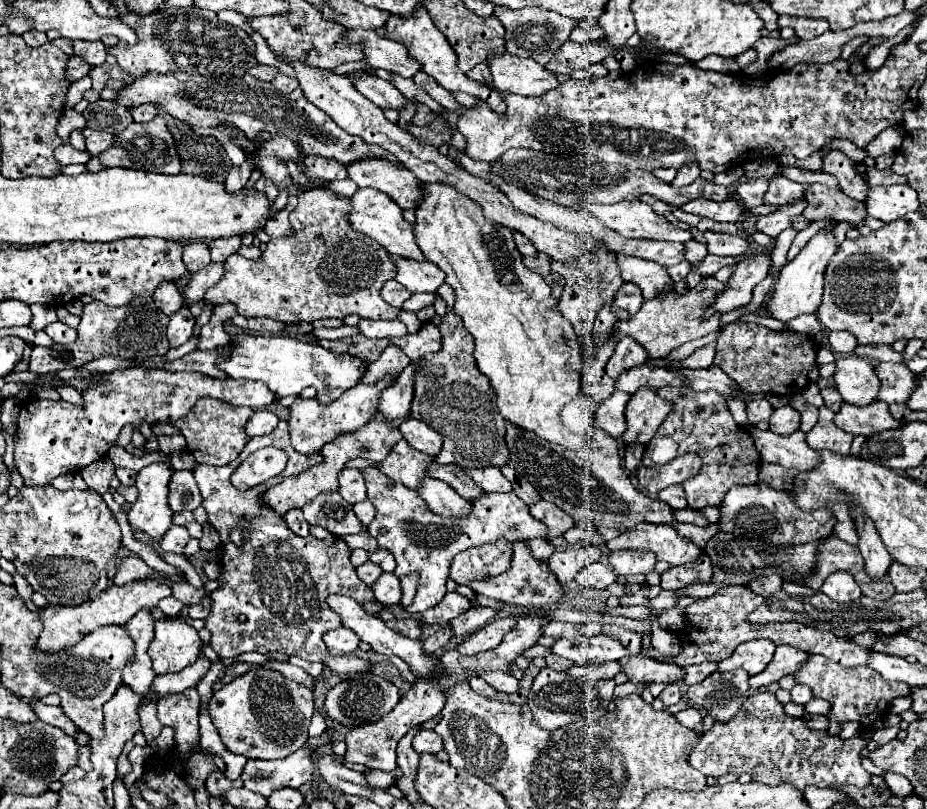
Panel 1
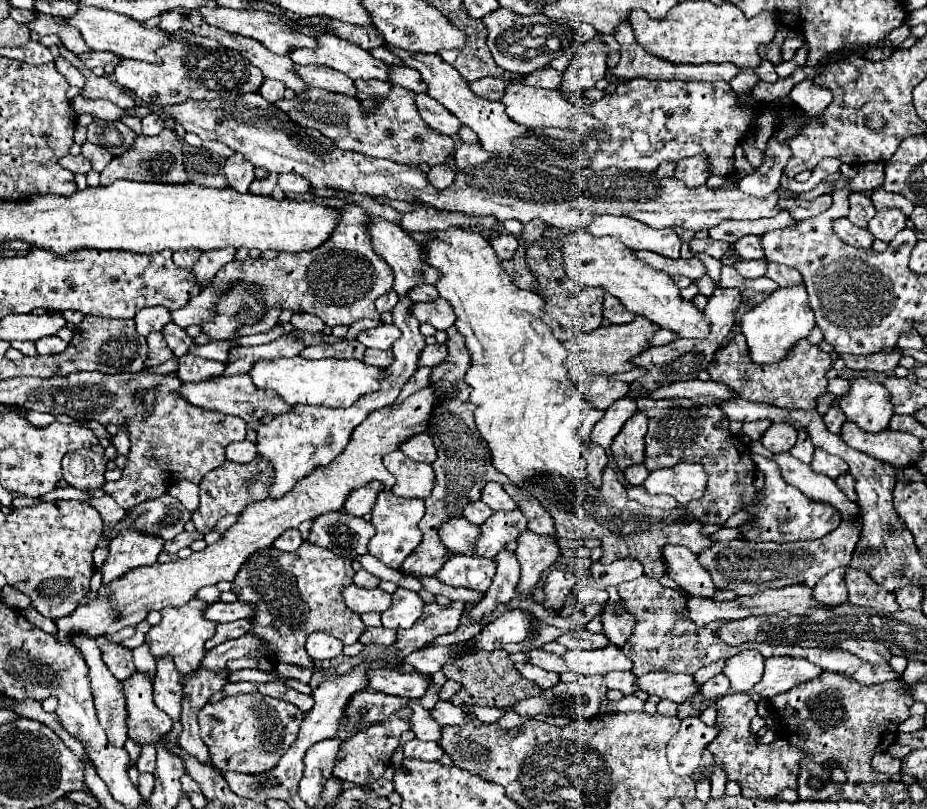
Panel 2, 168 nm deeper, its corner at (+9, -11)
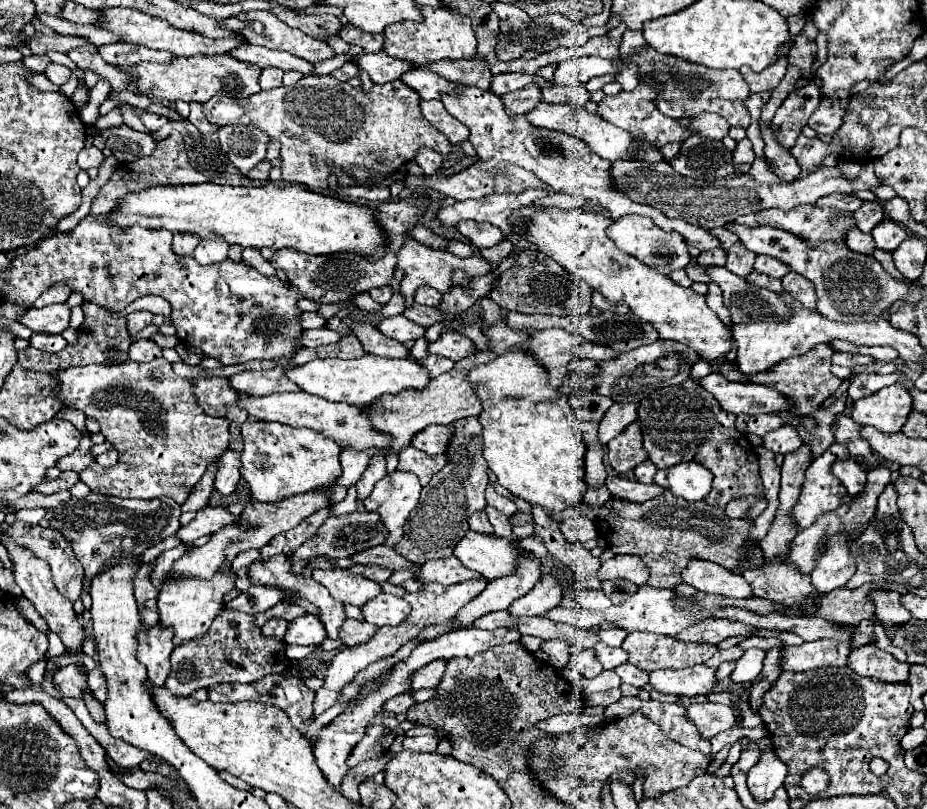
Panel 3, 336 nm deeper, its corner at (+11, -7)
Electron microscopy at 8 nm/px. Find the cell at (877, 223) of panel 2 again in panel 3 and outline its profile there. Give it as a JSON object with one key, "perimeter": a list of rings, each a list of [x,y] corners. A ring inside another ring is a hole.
{"perimeter":[[[884,218],[874,230],[872,230],[872,236],[876,240],[876,248],[882,248],[886,252],[892,252],[894,248],[898,248],[898,244],[908,236],[906,230],[896,224],[894,220],[888,220]]]}

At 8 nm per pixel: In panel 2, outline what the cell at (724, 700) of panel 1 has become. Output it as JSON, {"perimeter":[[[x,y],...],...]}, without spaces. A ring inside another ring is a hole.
{"perimeter":[[[716,674],[714,678],[710,678],[710,680],[700,688],[700,694],[702,694],[704,698],[708,698],[708,700],[716,700],[716,698],[720,698],[722,694],[728,694],[728,690],[730,690],[728,678],[726,678],[724,674]]]}

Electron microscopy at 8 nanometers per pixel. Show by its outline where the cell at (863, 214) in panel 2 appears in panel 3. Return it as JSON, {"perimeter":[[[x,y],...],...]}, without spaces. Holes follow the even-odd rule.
{"perimeter":[[[864,202],[856,212],[852,212],[856,226],[862,232],[870,232],[880,220],[884,220],[884,210],[880,202]]]}

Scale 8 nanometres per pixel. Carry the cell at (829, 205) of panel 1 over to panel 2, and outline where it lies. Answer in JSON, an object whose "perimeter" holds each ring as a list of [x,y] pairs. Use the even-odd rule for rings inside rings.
{"perimeter":[[[840,218],[834,222],[834,232],[840,240],[844,240],[850,246],[856,248],[870,248],[874,242],[874,236],[870,238],[870,232],[855,226],[848,218]]]}

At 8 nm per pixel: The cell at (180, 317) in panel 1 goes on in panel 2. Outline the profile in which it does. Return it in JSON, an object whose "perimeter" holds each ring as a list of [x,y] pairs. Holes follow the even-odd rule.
{"perimeter":[[[150,332],[146,336],[148,342],[148,358],[146,358],[146,368],[164,364],[166,360],[172,358],[172,350],[166,346],[162,332]]]}

